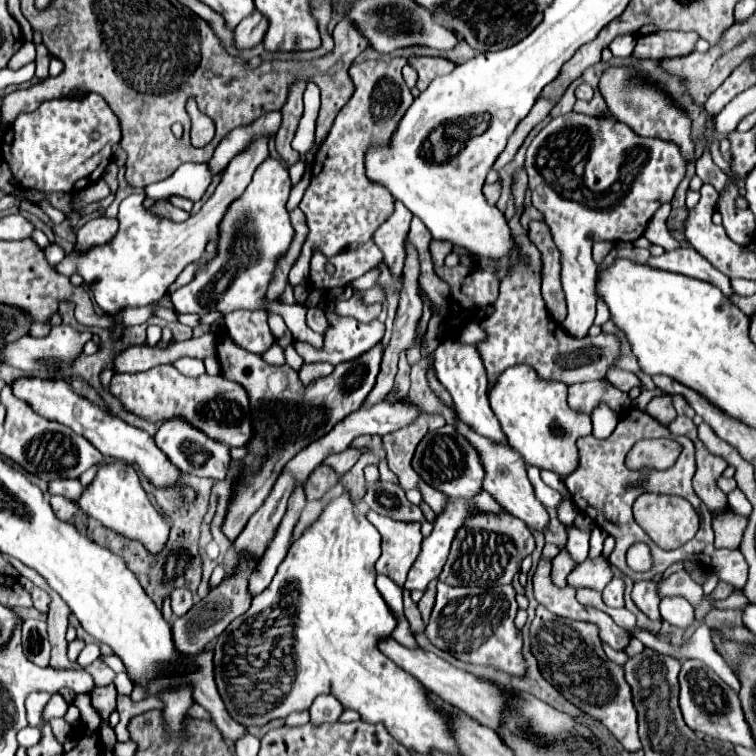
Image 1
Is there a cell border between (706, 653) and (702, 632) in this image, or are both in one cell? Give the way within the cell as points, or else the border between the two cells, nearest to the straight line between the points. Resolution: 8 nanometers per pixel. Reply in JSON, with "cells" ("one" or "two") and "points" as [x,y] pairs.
{"cells":"one","points":[[702,643]]}

